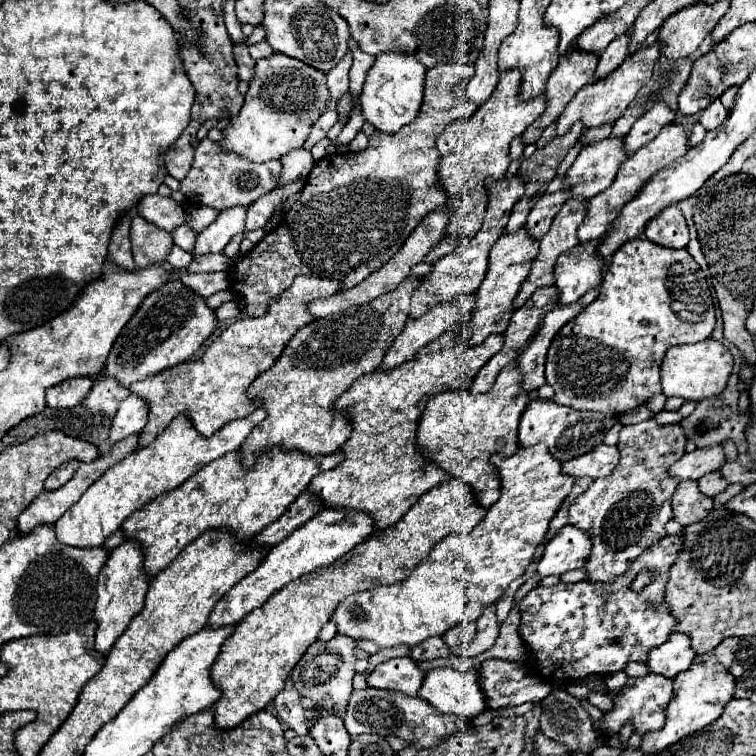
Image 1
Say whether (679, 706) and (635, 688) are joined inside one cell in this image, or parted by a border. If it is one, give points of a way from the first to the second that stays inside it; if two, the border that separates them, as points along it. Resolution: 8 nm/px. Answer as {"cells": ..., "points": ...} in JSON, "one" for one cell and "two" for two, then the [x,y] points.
{"cells":"two","points":[[643,734],[661,731],[662,727],[664,727],[666,705],[669,705],[673,693],[673,680]]}

